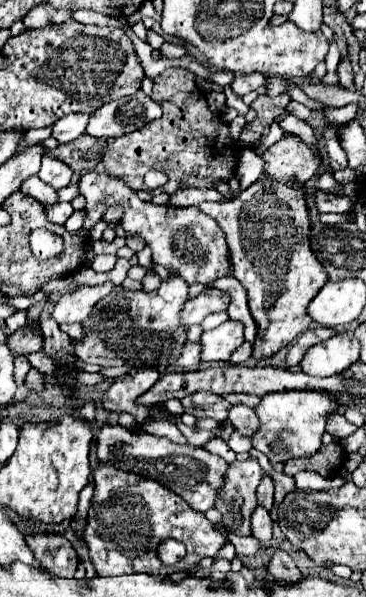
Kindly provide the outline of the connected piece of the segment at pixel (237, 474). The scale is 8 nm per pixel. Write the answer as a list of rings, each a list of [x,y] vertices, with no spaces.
[[[257,459],[229,463],[223,489],[219,489],[219,501],[215,509],[223,513],[227,529],[235,535],[251,535],[251,511],[257,507],[257,485],[263,477],[263,469]]]

